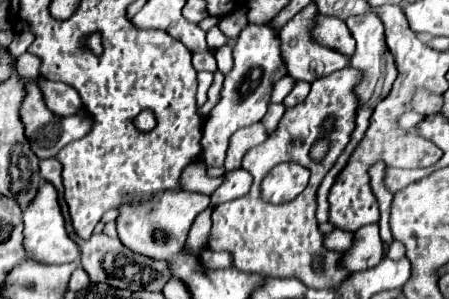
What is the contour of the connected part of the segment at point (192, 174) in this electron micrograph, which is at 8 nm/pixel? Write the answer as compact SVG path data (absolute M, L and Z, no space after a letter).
M197 161L197 163L191 163L183 171L183 189L185 191L199 191L199 193L211 195L223 183L223 179L225 179L225 175L215 177L215 179L207 177L205 167L201 167L201 161Z

